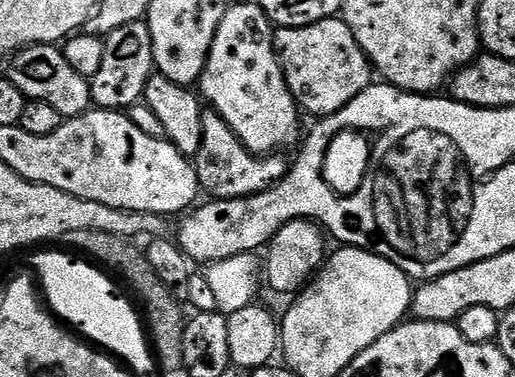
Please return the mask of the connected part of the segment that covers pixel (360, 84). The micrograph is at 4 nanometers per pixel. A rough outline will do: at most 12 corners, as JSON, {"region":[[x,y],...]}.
{"region":[[343,17],[277,29],[290,92],[315,116],[373,85]]}

